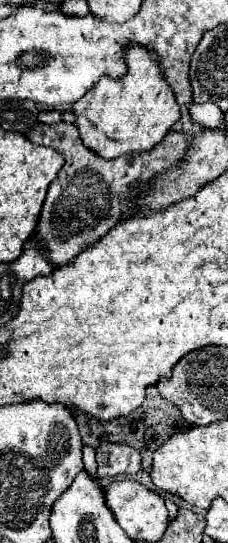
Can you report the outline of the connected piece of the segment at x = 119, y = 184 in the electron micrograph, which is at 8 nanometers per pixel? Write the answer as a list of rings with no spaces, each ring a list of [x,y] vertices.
[[[37,124],[35,128],[31,128],[31,132],[25,132],[25,136],[35,144],[59,150],[65,158],[63,168],[49,186],[35,232],[35,238],[39,238],[47,246],[47,258],[53,266],[71,262],[87,246],[99,242],[117,222],[121,222],[121,218],[127,218],[133,210],[133,200],[137,198],[139,190],[147,188],[149,180],[159,172],[165,172],[181,162],[191,142],[191,136],[183,132],[167,132],[167,136],[151,152],[135,152],[107,162],[83,146],[75,124]]]

